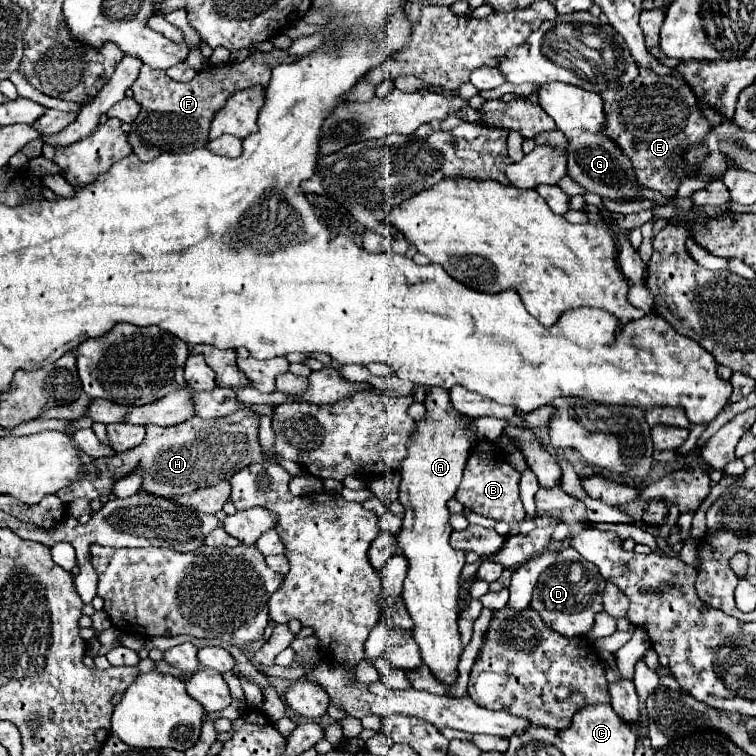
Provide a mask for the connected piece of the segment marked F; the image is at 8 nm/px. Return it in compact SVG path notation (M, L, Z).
M271 49L269 53L255 51L241 63L227 63L221 67L207 65L187 83L173 81L163 69L143 65L137 81L131 87L135 91L133 99L141 105L141 113L131 123L131 131L127 135L133 153L141 161L149 161L161 153L185 153L205 147L209 143L211 117L225 105L227 97L253 83L267 87L271 69L283 61L293 61L293 57L281 49Z

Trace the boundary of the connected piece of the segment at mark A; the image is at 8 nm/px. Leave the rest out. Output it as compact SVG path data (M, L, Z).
M433 387L433 391L427 391L427 417L417 423L417 435L409 443L407 459L401 463L401 491L399 491L399 501L405 507L403 515L403 527L397 537L399 549L409 561L409 571L403 583L403 601L409 609L409 615L415 623L413 629L413 639L417 641L421 649L423 663L431 669L431 673L437 677L437 681L451 685L457 679L457 663L459 655L463 651L463 645L459 641L459 629L457 629L457 595L459 595L459 575L465 565L465 553L457 551L449 545L449 535L451 535L451 525L449 525L449 509L447 501L455 495L457 485L461 483L465 461L471 453L473 447L473 435L469 435L467 425L469 419L457 419L457 411L449 403L449 391L441 391L439 387Z

